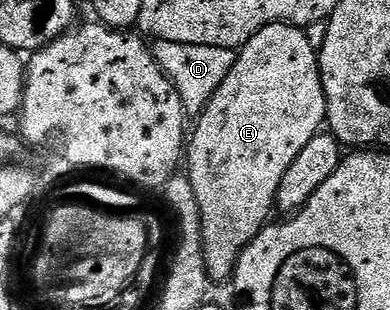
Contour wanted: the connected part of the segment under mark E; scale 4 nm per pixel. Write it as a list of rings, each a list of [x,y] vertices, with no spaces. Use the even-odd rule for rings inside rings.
[[[281,22],[267,24],[265,28],[254,33],[245,42],[243,48],[239,49],[233,69],[230,70],[222,82],[222,86],[218,86],[214,98],[210,98],[210,102],[200,113],[195,121],[195,124],[197,123],[196,129],[193,132],[191,129],[190,139],[186,144],[186,168],[188,164],[186,175],[194,186],[194,198],[198,202],[198,210],[200,211],[200,241],[204,244],[204,261],[206,262],[209,281],[231,281],[232,273],[236,271],[236,263],[242,254],[242,250],[269,223],[270,217],[268,215],[273,215],[276,195],[278,194],[278,182],[282,182],[282,174],[286,174],[290,162],[294,162],[294,158],[298,158],[298,153],[306,147],[306,142],[310,142],[310,138],[314,138],[317,132],[325,127],[327,119],[328,107],[326,106],[324,87],[320,77],[320,57],[317,50],[310,46],[305,29],[295,24]]]

